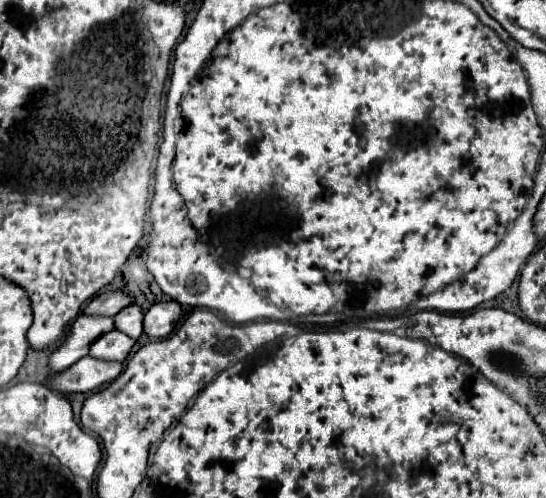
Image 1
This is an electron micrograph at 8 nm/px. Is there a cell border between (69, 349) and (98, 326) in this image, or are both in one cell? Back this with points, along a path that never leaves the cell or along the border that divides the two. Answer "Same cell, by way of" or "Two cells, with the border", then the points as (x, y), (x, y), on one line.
Same cell, by way of (81, 334)

